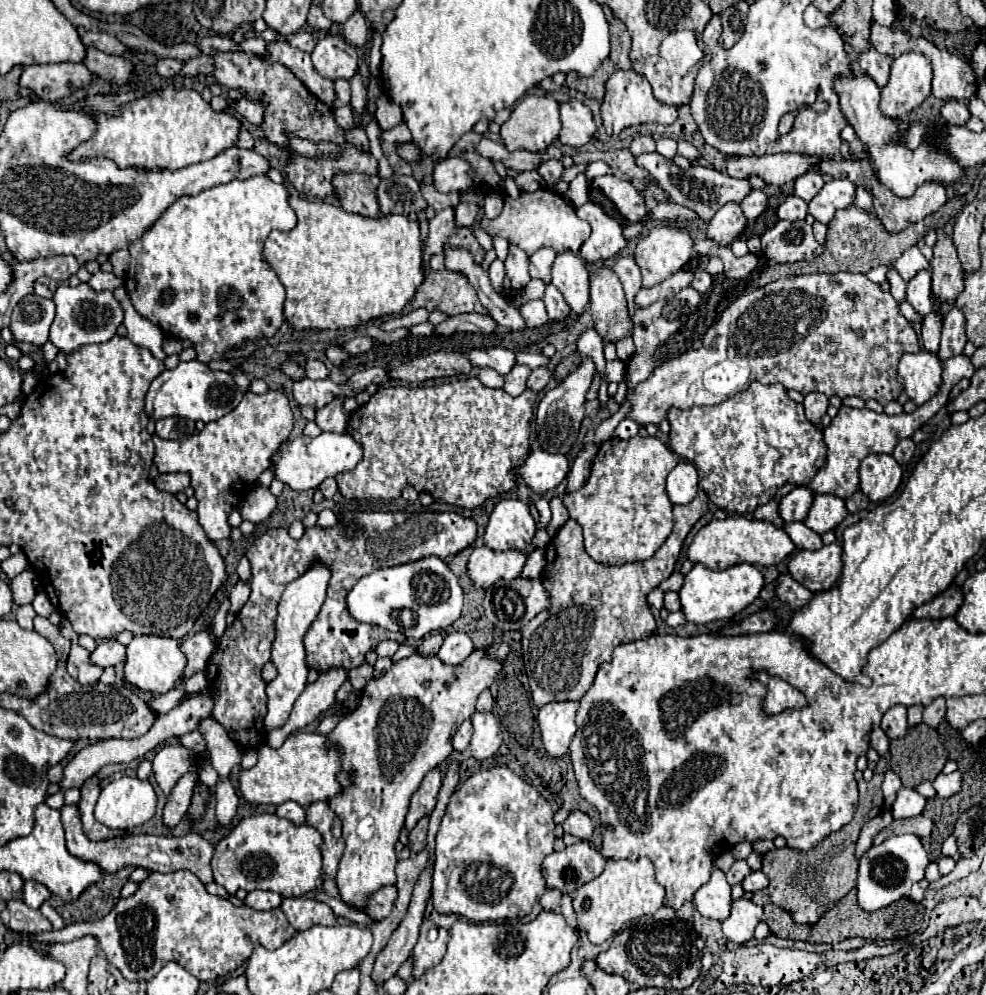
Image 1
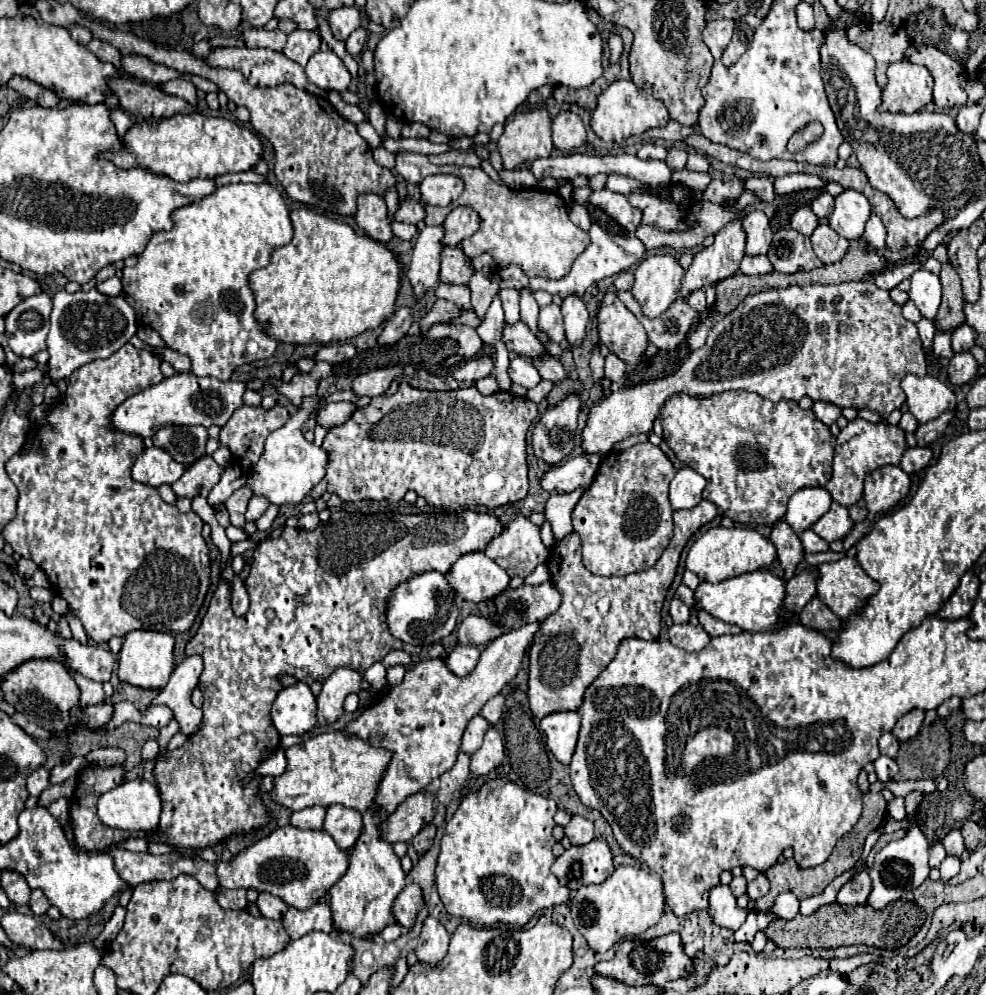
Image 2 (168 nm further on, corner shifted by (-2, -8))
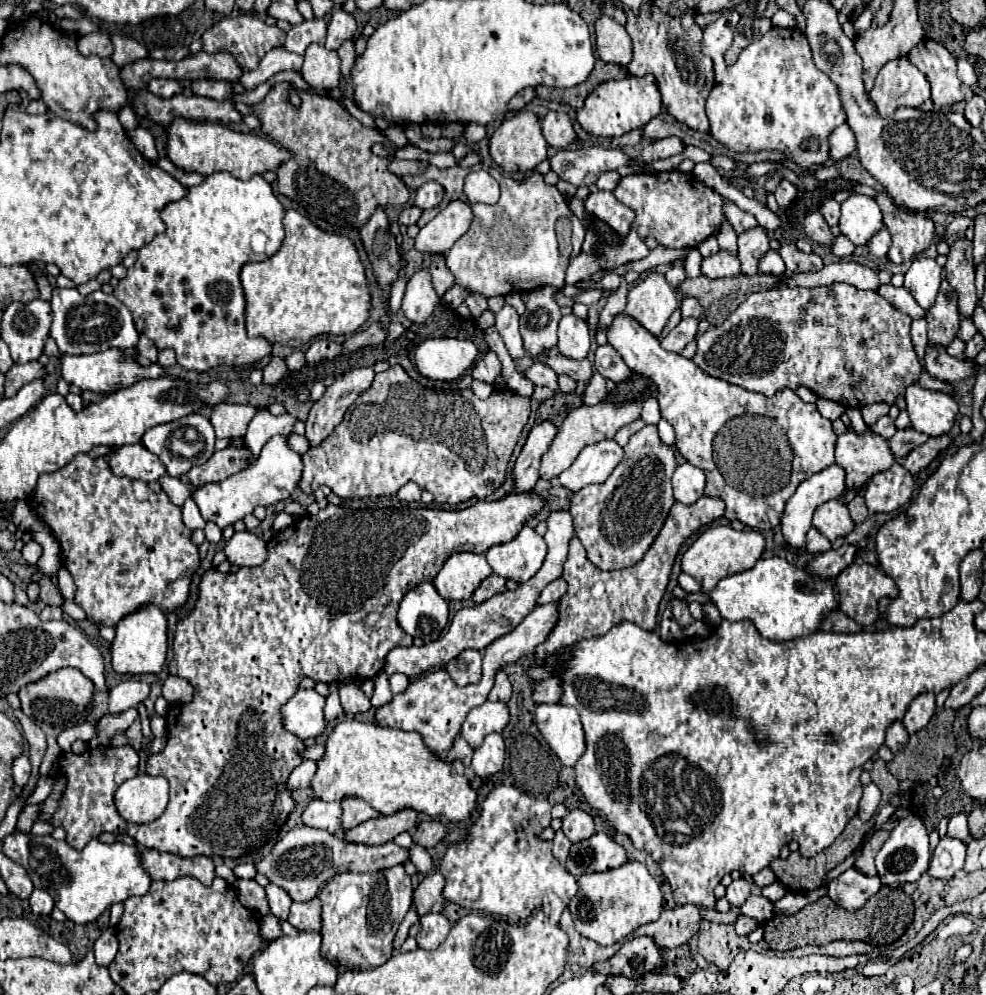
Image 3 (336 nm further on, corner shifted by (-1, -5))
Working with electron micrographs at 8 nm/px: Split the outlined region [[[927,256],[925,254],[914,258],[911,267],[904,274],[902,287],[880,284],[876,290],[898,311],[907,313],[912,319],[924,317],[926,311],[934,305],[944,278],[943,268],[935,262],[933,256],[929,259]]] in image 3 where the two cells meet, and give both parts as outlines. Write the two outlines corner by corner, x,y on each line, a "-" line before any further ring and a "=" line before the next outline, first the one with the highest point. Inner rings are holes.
927,254
920,255
912,261
911,267
904,274
903,288
914,297
919,305
927,311
934,305
938,295
939,287
944,278
944,270
935,258
=
880,284
880,287
876,291
878,291
884,299
891,302
891,305
894,305
898,311
907,313
912,319
919,319
926,315
926,311
923,308
919,308
917,301
911,296
911,293
908,293
907,289
903,287

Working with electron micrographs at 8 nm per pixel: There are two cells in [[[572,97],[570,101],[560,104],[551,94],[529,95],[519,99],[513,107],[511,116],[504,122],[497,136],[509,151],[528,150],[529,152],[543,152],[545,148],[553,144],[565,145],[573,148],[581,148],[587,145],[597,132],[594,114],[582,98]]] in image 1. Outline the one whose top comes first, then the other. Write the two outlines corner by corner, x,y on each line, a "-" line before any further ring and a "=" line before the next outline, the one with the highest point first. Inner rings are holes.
551,94
529,95
519,99
513,107
511,116
504,122
497,136
509,151
528,150
529,152
543,152
545,148
556,144
562,122
560,121
560,103
=
572,97
570,101
560,105
560,121
562,128
558,135
557,142
573,148
581,148
587,145
597,132
594,114
582,98

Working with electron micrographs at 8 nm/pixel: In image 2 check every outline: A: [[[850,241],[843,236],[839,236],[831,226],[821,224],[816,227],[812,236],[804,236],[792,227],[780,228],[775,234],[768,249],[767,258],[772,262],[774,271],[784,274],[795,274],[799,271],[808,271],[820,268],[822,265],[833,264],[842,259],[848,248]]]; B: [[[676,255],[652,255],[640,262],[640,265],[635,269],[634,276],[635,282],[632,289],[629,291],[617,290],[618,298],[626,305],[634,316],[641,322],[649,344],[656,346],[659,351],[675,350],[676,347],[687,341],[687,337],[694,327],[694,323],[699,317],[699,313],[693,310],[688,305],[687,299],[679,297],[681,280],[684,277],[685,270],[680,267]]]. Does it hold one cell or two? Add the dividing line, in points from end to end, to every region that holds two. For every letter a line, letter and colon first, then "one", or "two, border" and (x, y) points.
A: two, border (809, 237), (813, 253), (823, 264)
B: two, border (629, 291), (641, 311), (647, 317), (652, 318), (662, 313), (679, 298)

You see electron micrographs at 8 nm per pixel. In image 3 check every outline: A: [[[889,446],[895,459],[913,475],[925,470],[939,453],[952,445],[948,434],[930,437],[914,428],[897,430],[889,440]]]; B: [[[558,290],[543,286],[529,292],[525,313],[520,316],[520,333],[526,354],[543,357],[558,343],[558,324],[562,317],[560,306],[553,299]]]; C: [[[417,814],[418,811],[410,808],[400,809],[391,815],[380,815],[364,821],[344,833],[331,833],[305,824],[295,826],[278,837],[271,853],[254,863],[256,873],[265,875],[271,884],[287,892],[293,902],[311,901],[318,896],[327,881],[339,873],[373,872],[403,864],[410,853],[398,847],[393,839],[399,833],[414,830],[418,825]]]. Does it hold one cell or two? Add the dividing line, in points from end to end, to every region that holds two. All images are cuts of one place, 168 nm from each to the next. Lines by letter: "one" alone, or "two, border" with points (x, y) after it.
A: two, border (929, 436), (915, 447), (902, 461)
B: one
C: two, border (343, 833), (342, 835), (347, 840), (363, 844), (381, 844), (392, 841)

